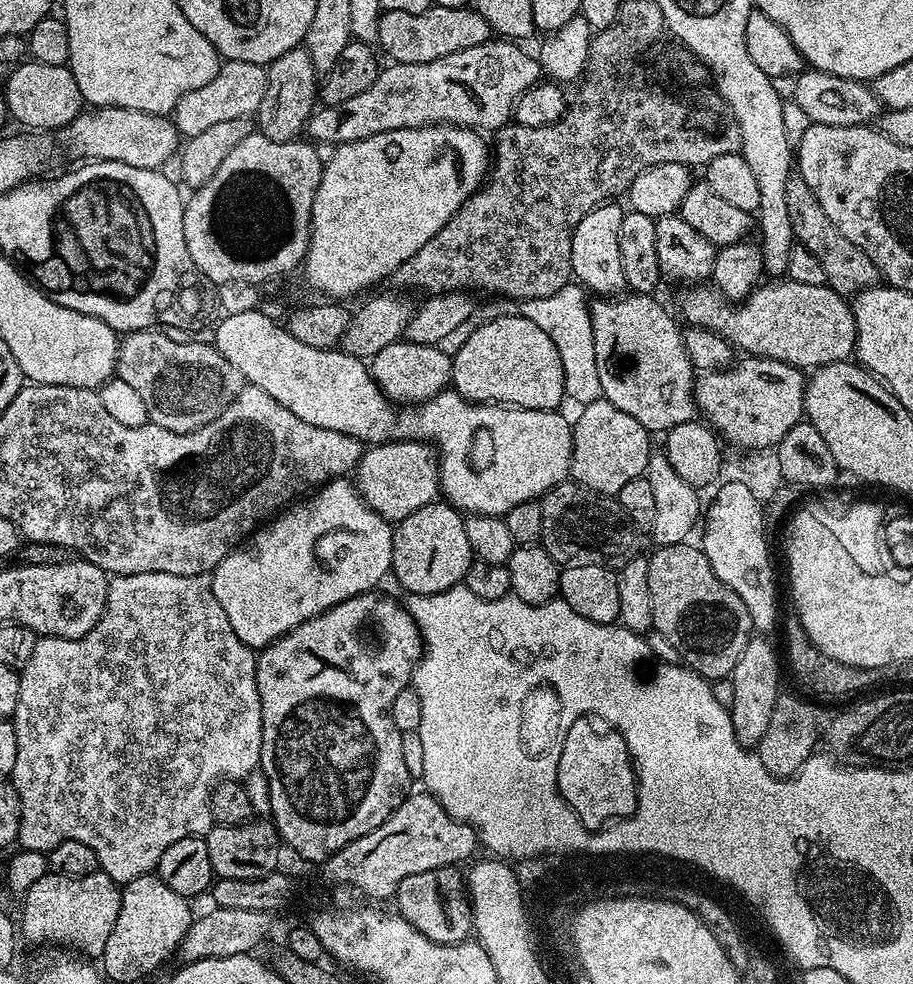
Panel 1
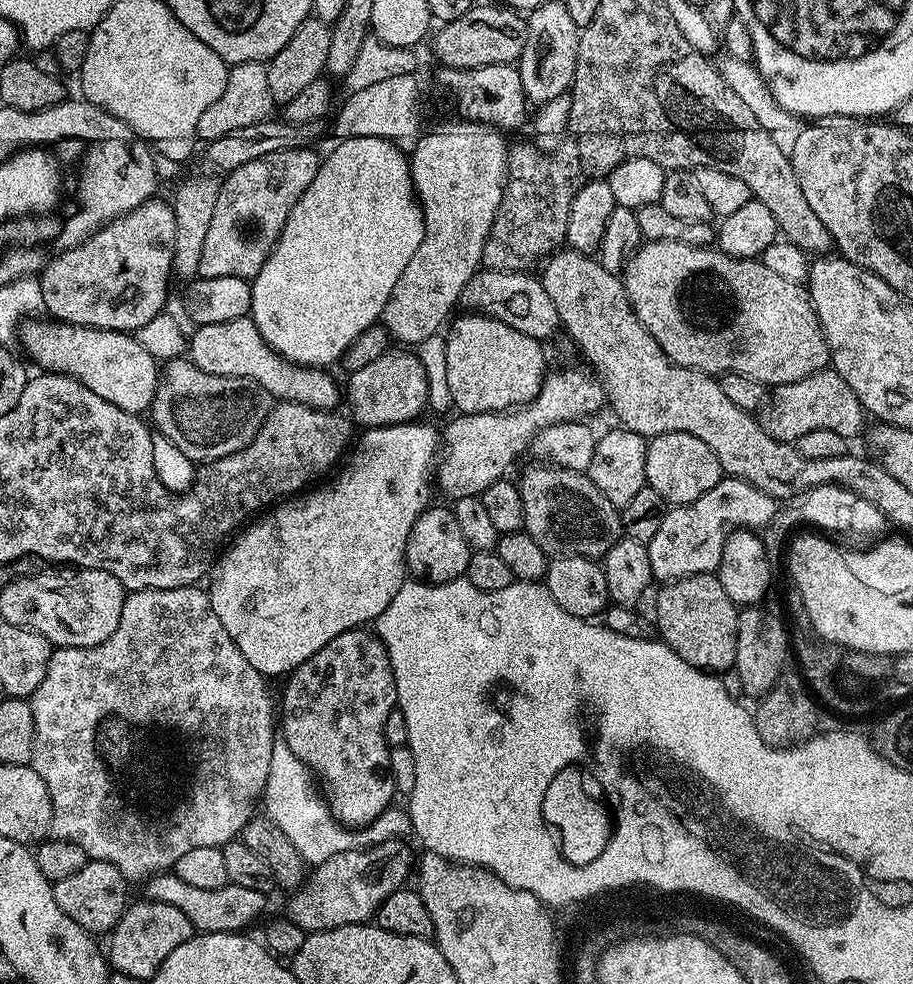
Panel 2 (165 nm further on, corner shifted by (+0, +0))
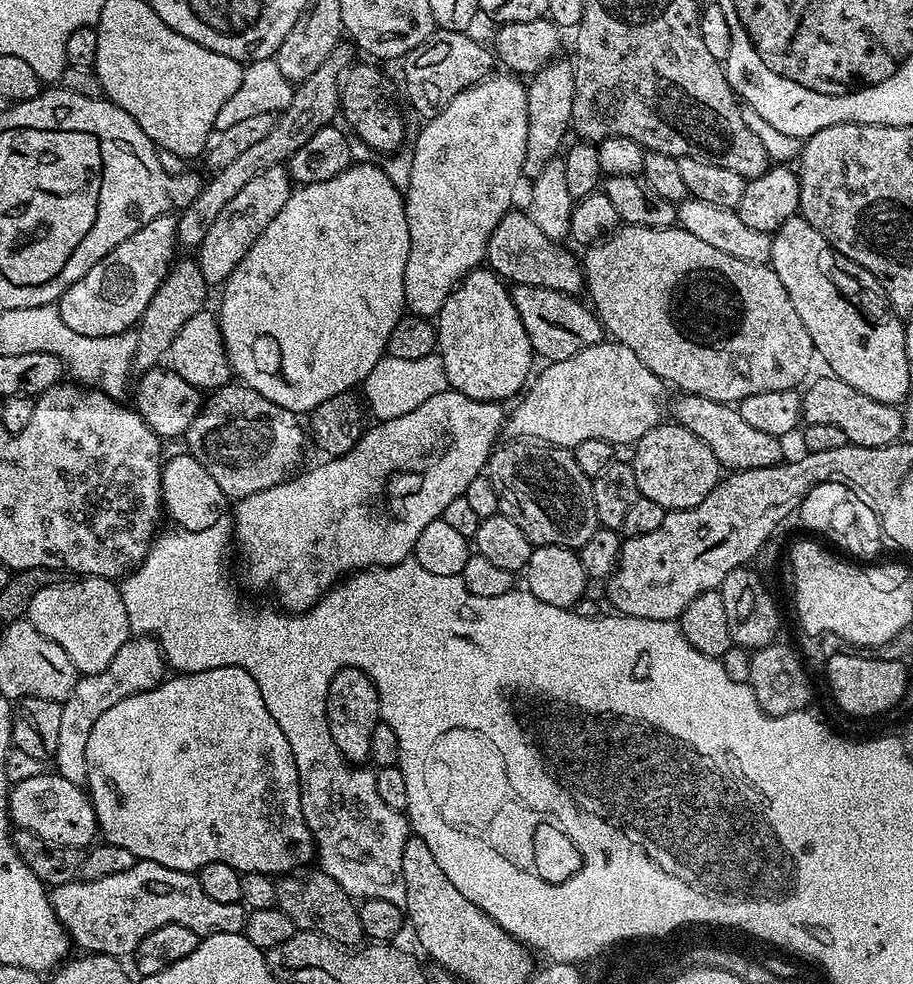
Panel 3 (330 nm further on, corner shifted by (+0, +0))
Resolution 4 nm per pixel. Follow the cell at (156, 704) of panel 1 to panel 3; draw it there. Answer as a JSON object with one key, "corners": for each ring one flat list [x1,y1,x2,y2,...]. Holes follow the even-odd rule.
{"corners":[[140,634,130,638,114,654,114,662,106,670,89,676,81,675,72,688,72,693,60,704,62,712,62,730,58,730,58,746,54,755,55,771,70,782,83,785,88,778,86,762,86,742,90,738,90,730,114,702,122,698,130,698,139,692,156,688,166,676,166,661,160,651,160,643,151,635]]}

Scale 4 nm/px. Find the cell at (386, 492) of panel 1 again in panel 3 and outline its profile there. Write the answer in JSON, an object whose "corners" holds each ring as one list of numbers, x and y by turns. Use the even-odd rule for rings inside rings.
{"corners":[[601,342,594,346,586,346,586,350,578,350,578,354,570,358,554,360,543,366,545,368,535,373,526,391,515,401,516,409,507,413,506,432,509,432,509,437,551,444,569,450,574,450,582,442,590,442,590,438,604,440,613,446,632,446,642,438,642,434,646,434,662,422,660,399,664,396,664,388,666,389,665,381,655,376,638,358,638,354,630,350,630,346]]}

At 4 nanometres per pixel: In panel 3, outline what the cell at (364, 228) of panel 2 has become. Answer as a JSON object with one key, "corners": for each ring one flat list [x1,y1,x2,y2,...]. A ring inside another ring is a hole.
{"corners":[[356,162,337,176,326,178,324,182,297,187,290,194,286,206,278,210,274,222,270,222,270,226,262,230,254,246,250,246,246,258,238,262,238,266,222,285,224,297,220,300,220,312,218,311,220,333,224,339,224,348,228,351,228,362,232,365,239,383,258,390,258,394,262,394,262,398,270,398,274,406,282,406,297,414,311,414,318,405,326,402,326,398,334,398,338,394,353,391,357,386,363,385,370,370,374,370,381,356,385,355,394,326,400,321,401,316,405,315,404,275,409,250,410,230,406,222,404,196,387,177,379,163,376,165]]}

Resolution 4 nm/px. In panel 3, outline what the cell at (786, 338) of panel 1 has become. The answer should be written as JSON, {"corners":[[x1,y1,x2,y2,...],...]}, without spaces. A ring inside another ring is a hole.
{"corners":[[624,224,616,229,607,240,591,245,582,256,582,267,586,281,586,292,592,295,591,307,604,325,607,335,622,346,630,346,634,354,646,365,655,376,669,385,677,384,681,393,690,396,710,398,719,404,739,405,750,394,762,394,766,390,786,390,796,388,799,380,812,368,814,349,810,330,802,326,802,318,798,318,798,310,794,310,794,302,790,302,790,294,786,294,786,286,782,286,782,278,768,264,742,262,742,258,734,258,723,250,710,246,710,242,702,242,702,238,694,238,685,228,643,228,633,224]]}

